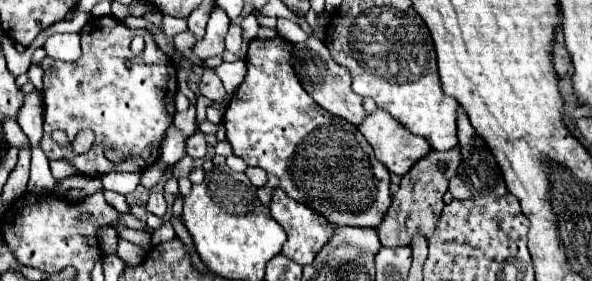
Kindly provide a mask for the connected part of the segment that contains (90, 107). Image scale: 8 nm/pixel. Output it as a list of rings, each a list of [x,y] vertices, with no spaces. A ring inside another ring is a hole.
[[[99,17],[99,19],[93,19],[91,23],[87,23],[81,31],[81,49],[83,49],[83,55],[73,63],[53,61],[51,57],[45,57],[39,63],[45,71],[45,75],[43,75],[45,117],[43,117],[43,139],[41,139],[43,153],[47,155],[49,161],[63,159],[63,161],[71,163],[85,177],[101,177],[101,175],[111,173],[111,171],[139,173],[145,167],[155,165],[159,161],[159,143],[161,143],[161,139],[163,139],[163,135],[165,135],[165,131],[171,125],[173,115],[175,115],[173,97],[177,93],[177,77],[175,77],[177,71],[173,67],[173,61],[155,45],[155,41],[151,39],[151,35],[145,29],[129,29],[113,17]],[[137,35],[141,35],[145,39],[145,51],[139,57],[135,57],[129,49],[133,37],[137,37]],[[85,127],[93,129],[95,143],[83,155],[77,155],[73,151],[73,145],[59,147],[51,139],[53,129],[63,129],[69,137],[69,143],[71,143],[75,139],[75,135],[79,133],[79,129],[85,129]],[[107,149],[121,151],[129,159],[125,159],[121,163],[113,163],[105,157]]]

